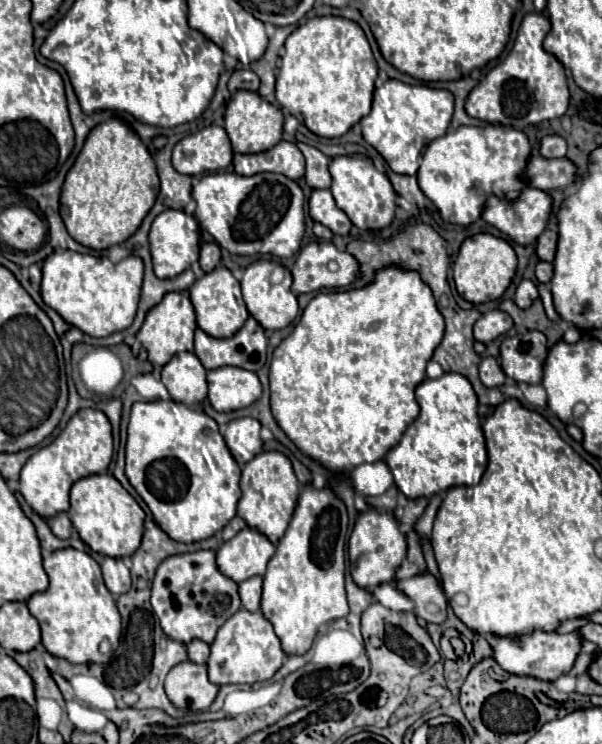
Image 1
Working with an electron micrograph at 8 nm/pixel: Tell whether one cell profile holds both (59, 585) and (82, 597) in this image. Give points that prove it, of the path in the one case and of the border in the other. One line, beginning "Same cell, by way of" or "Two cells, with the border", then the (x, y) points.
Same cell, by way of (59, 583)

